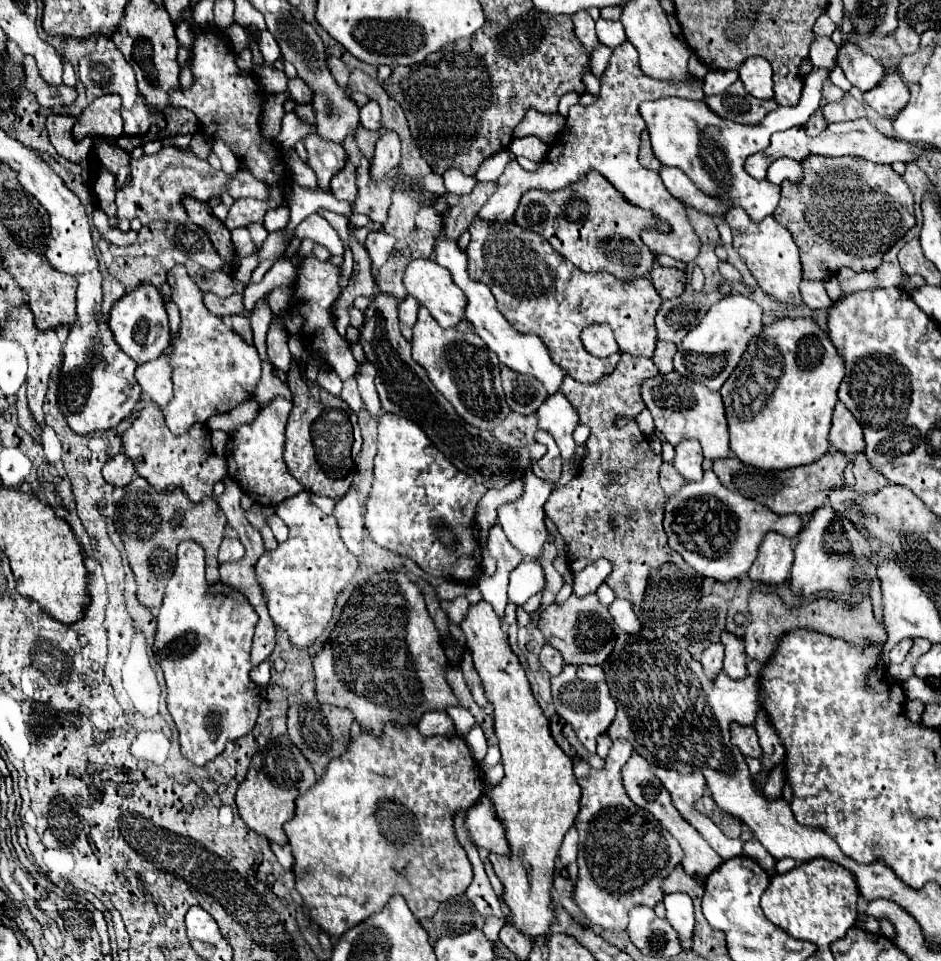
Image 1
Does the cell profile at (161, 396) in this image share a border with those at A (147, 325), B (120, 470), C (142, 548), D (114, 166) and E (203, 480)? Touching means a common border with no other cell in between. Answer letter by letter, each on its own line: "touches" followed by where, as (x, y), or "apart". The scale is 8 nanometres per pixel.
A: touches (157, 357)
B: apart
C: apart
D: apart
E: touches (156, 404)

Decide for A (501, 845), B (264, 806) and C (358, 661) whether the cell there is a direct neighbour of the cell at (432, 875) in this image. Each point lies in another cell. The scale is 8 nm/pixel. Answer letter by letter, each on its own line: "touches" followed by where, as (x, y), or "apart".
A: touches (475, 802)
B: touches (294, 810)
C: touches (386, 722)

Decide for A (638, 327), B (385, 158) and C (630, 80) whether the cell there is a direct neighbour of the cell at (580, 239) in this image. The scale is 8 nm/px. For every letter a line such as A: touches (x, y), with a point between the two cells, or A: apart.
A: touches (570, 260)
B: apart
C: touches (578, 181)

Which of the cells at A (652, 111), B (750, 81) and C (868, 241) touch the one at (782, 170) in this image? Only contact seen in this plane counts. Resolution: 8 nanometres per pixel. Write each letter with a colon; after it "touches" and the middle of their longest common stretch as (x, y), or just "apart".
A: touches (773, 182)
B: apart
C: touches (794, 182)

